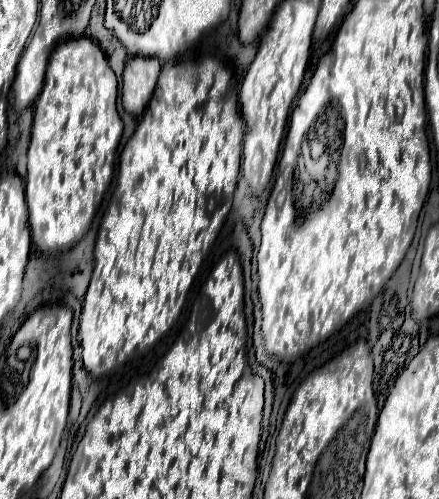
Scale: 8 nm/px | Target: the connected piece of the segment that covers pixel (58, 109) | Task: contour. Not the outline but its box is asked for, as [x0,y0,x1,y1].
[26,36,124,254]

